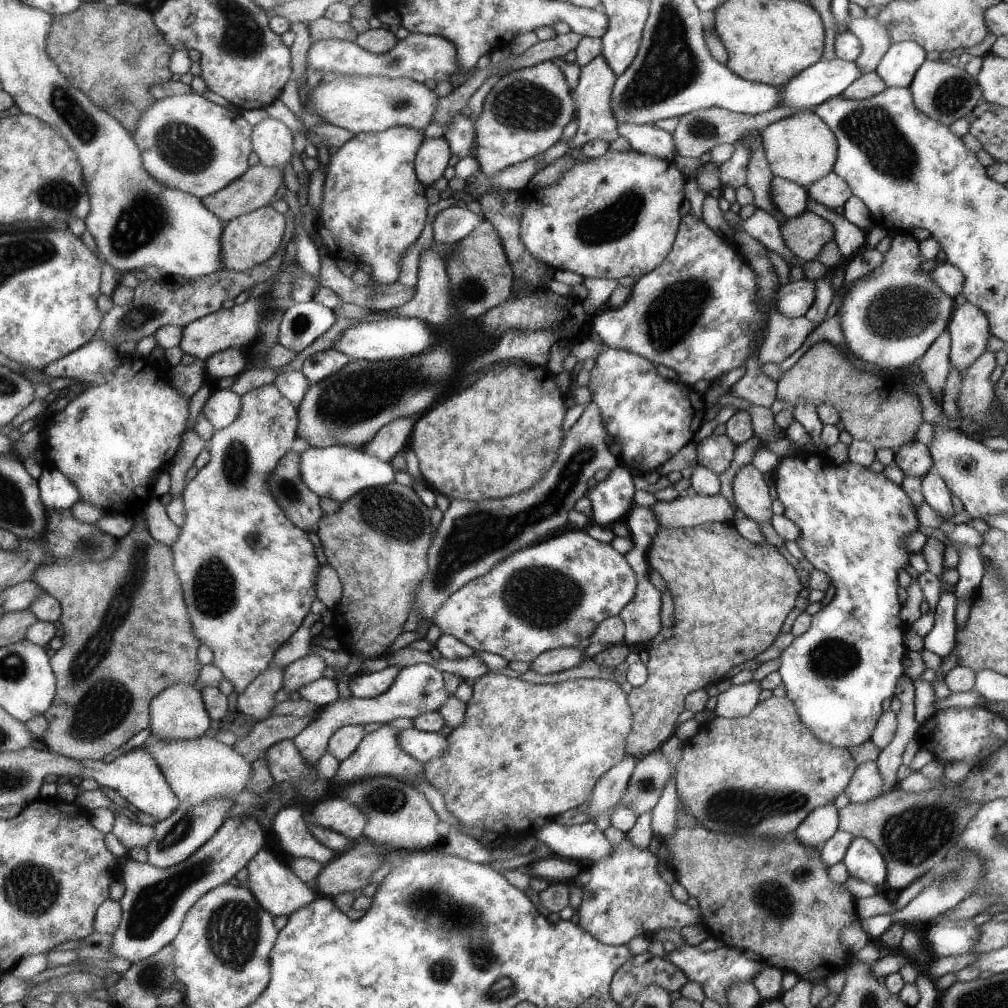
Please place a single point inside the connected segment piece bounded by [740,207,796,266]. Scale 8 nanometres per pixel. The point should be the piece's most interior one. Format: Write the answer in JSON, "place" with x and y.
{"place":[762,225]}

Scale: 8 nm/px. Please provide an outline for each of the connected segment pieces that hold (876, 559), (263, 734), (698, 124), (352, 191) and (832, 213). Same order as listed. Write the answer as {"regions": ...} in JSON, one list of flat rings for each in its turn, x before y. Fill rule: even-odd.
{"regions":[[[804,452,799,455,777,459,774,461,772,476,773,484,777,488,777,498,784,506,783,514,792,522,795,522,799,528,800,536,795,541,798,543,800,550,816,569,831,578,831,582,835,586,834,599,826,607,822,607,816,614,813,614,810,628,804,634,796,637,793,643,779,654,782,660,779,669,783,680,782,684,786,687,787,696,796,705,801,720,820,741,826,741,847,749,856,747,871,738,872,731,878,719,881,718,882,701,888,697,893,697,893,692,896,691,896,686,900,682,902,672,904,672,902,658,906,654,906,646,904,646,904,622,898,616,900,606,903,605,898,600,898,572,904,570,910,564,908,560,910,560,911,552,905,545,905,537,919,530,916,507,901,485,892,482,883,472,872,472,868,467,863,467,861,464,853,463,850,460,834,465,818,453]],[[318,707,312,717,303,719,288,715,272,715,258,721,246,736,238,737,231,747,248,762,258,761,273,744,298,736,323,708]],[[708,107,679,116,678,124,671,135,675,140,677,154,680,154,680,156,698,158,702,156,702,154,711,151,715,146,724,143,735,143,740,140,741,135,746,131,761,132,769,124,788,115,793,115,798,111,799,110,784,107,774,107,769,111,758,113,757,115,747,115,744,113,735,113,734,111,722,107]],[[396,125,380,132,358,133,341,146,338,152,331,157,328,174,325,176,324,195,322,204,320,204,319,220,316,226,316,233,322,238,324,249,328,250,334,259,342,258,344,260,350,260,350,262,356,262,361,267,367,269,371,276,382,285,394,283,399,279,401,274,401,260,404,258,405,252,413,246,414,242,421,236,421,232,425,230,429,210,428,202,424,198,424,186,416,178,417,172,414,172,414,156,417,156,418,149,421,147,424,139,426,139,424,137,424,130,419,131,404,125]],[[810,198,806,210,818,213,818,216,825,217,834,225,836,229,835,241,842,253,844,262,852,260,865,249,868,233,850,223,844,215,838,214,835,209,828,208]]]}

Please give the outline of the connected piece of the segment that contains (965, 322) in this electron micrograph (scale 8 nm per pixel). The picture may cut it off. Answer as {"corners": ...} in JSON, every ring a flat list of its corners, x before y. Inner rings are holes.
{"corners":[[966,301,965,304,957,305,953,310,947,331,951,334,951,364,962,375,988,346,988,339,992,336,989,317,986,316,985,312,982,312,981,308]]}

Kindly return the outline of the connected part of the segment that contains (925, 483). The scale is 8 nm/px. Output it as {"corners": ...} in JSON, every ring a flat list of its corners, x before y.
{"corners":[[933,469,922,477,921,489,925,501,937,513,944,515,949,519,955,515,952,507,952,491,945,480]]}

